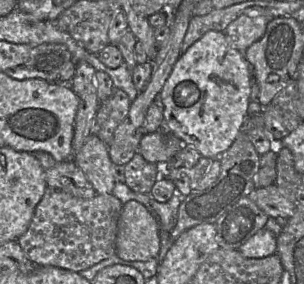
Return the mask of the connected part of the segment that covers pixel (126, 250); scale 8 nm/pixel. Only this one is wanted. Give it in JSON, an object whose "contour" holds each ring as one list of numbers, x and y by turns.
{"contour":[[129,201,123,205,118,223,116,243,117,256,125,261,148,261,157,258,160,252,159,222,143,204]]}

